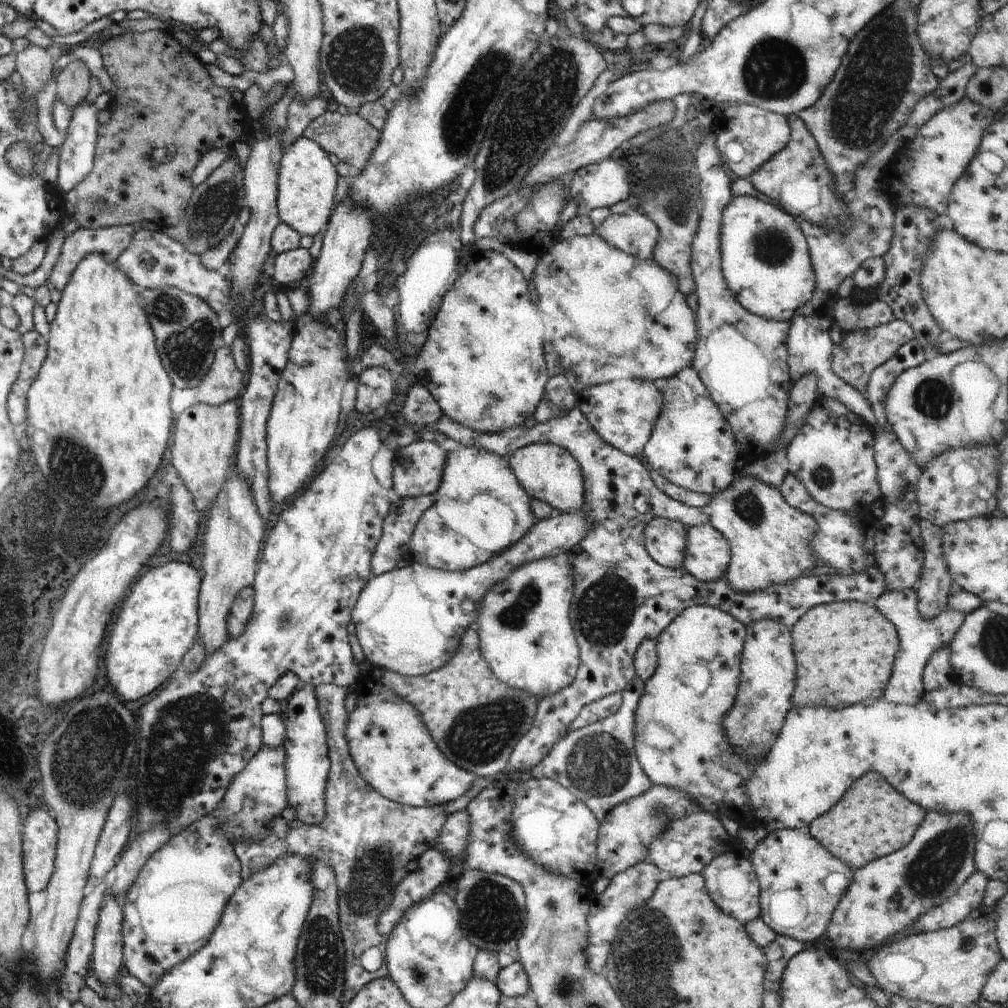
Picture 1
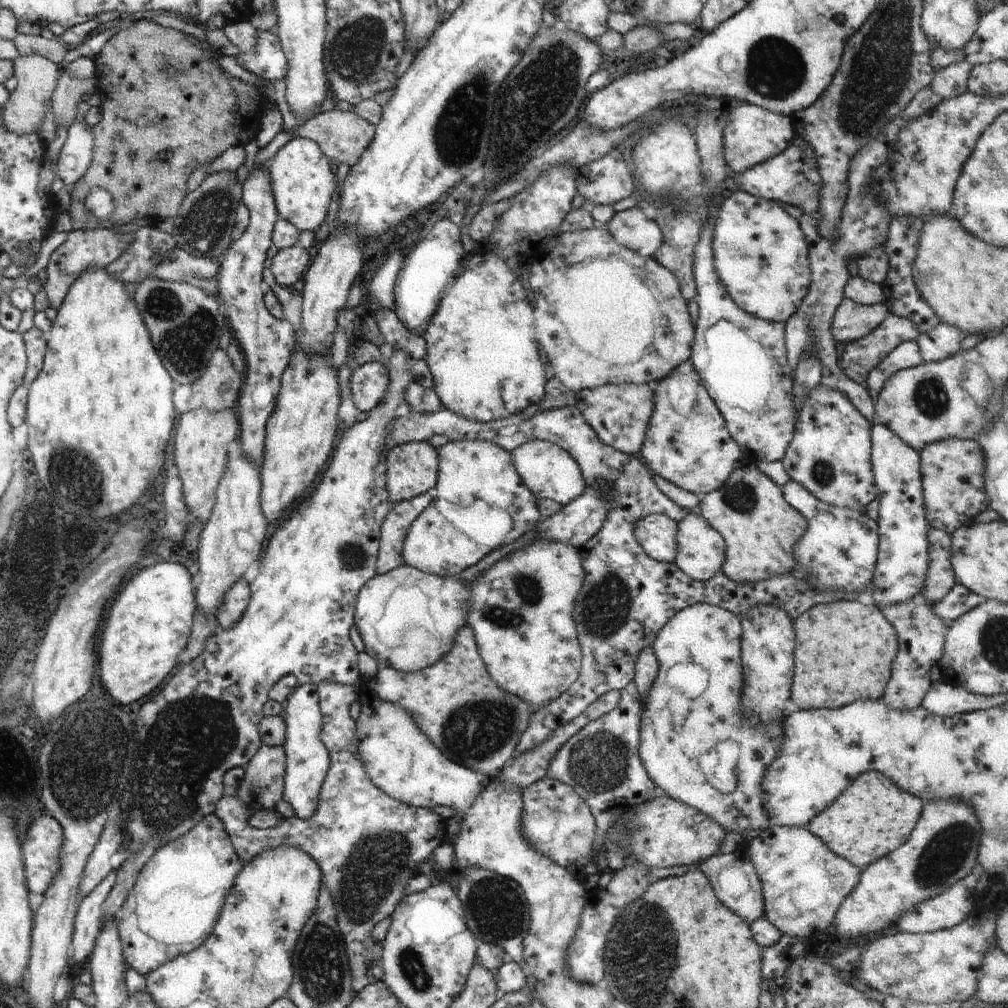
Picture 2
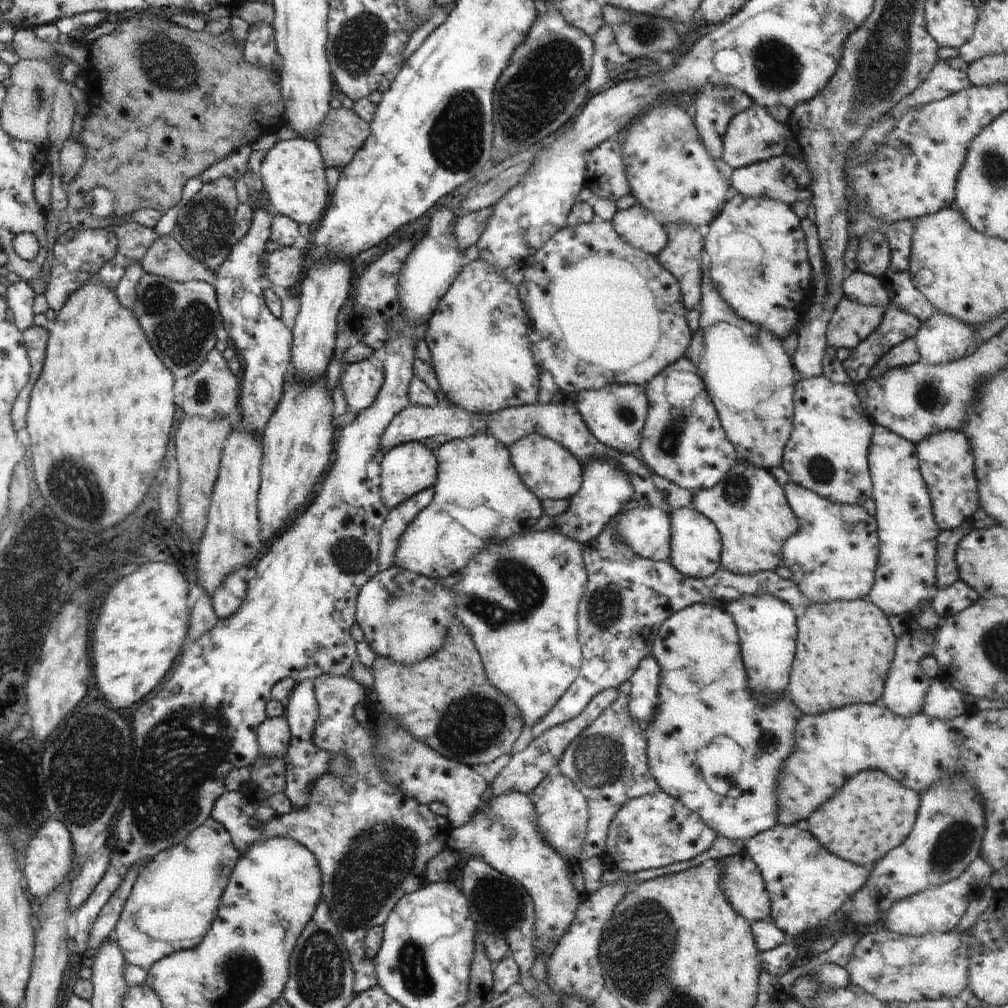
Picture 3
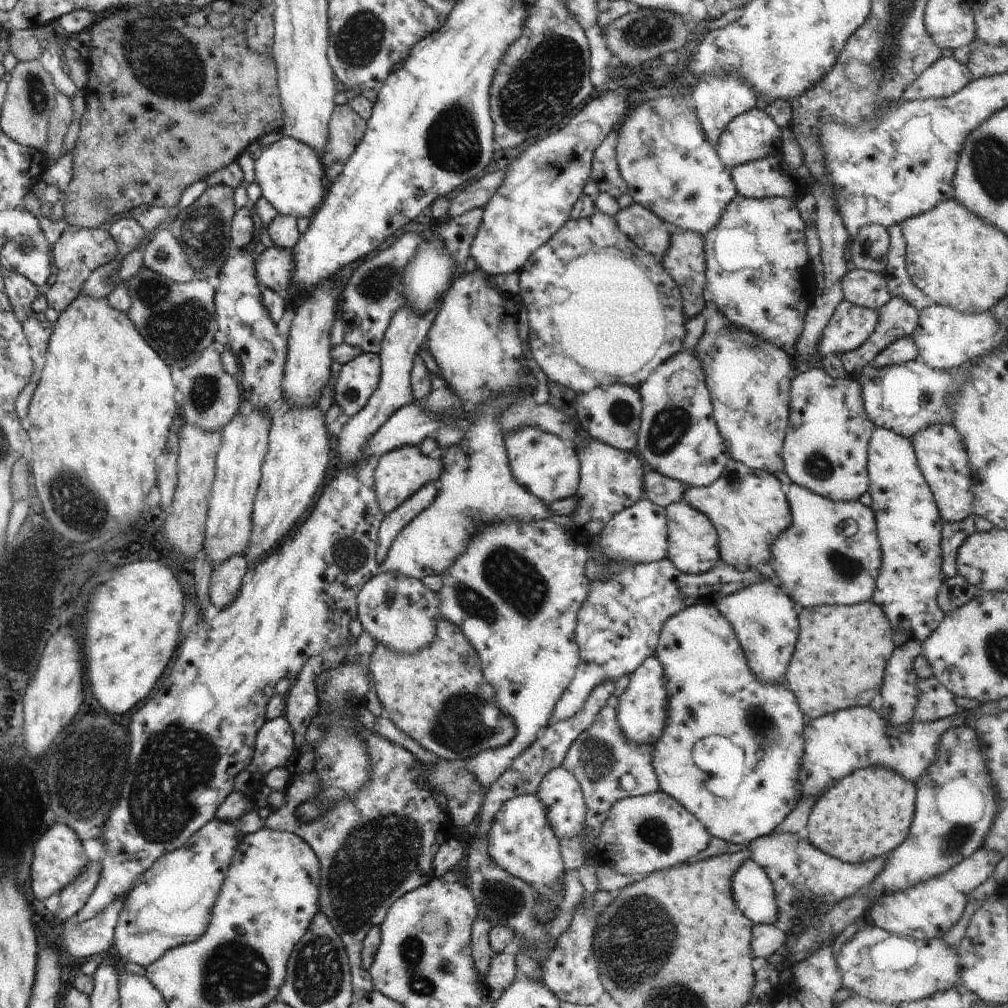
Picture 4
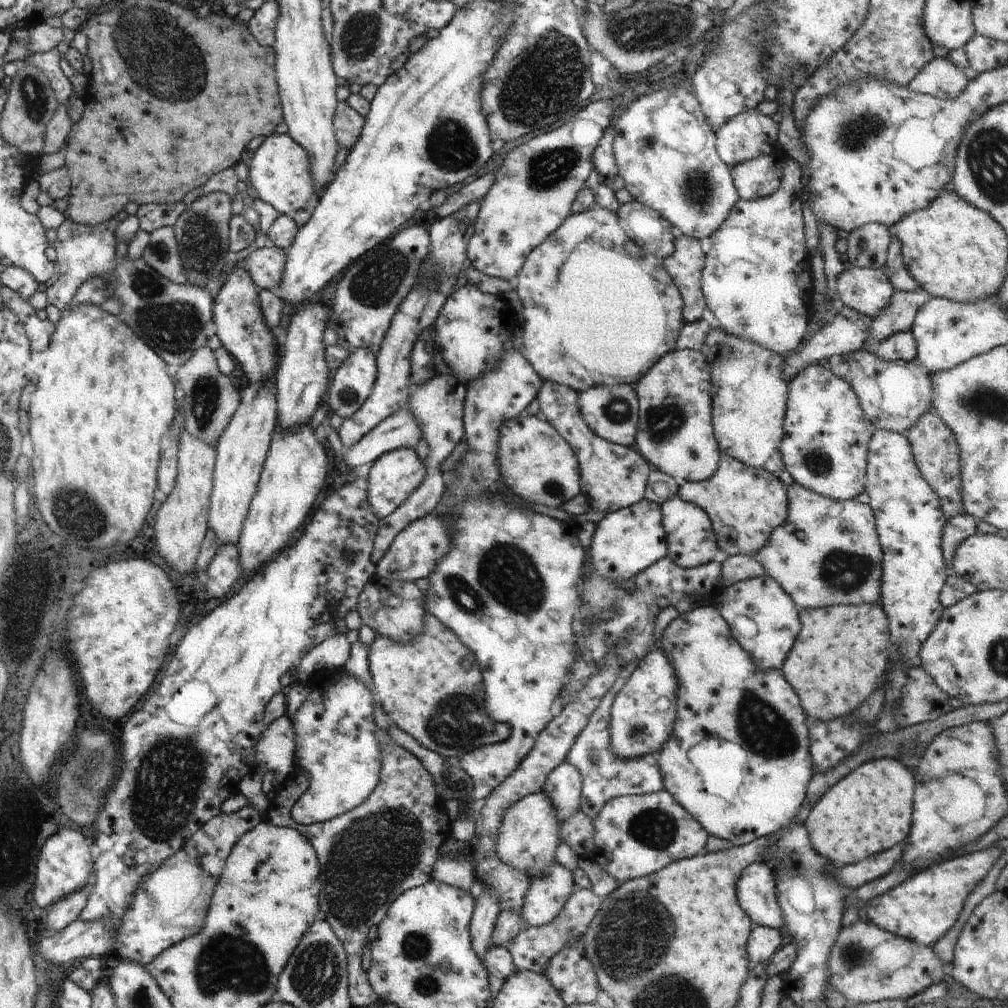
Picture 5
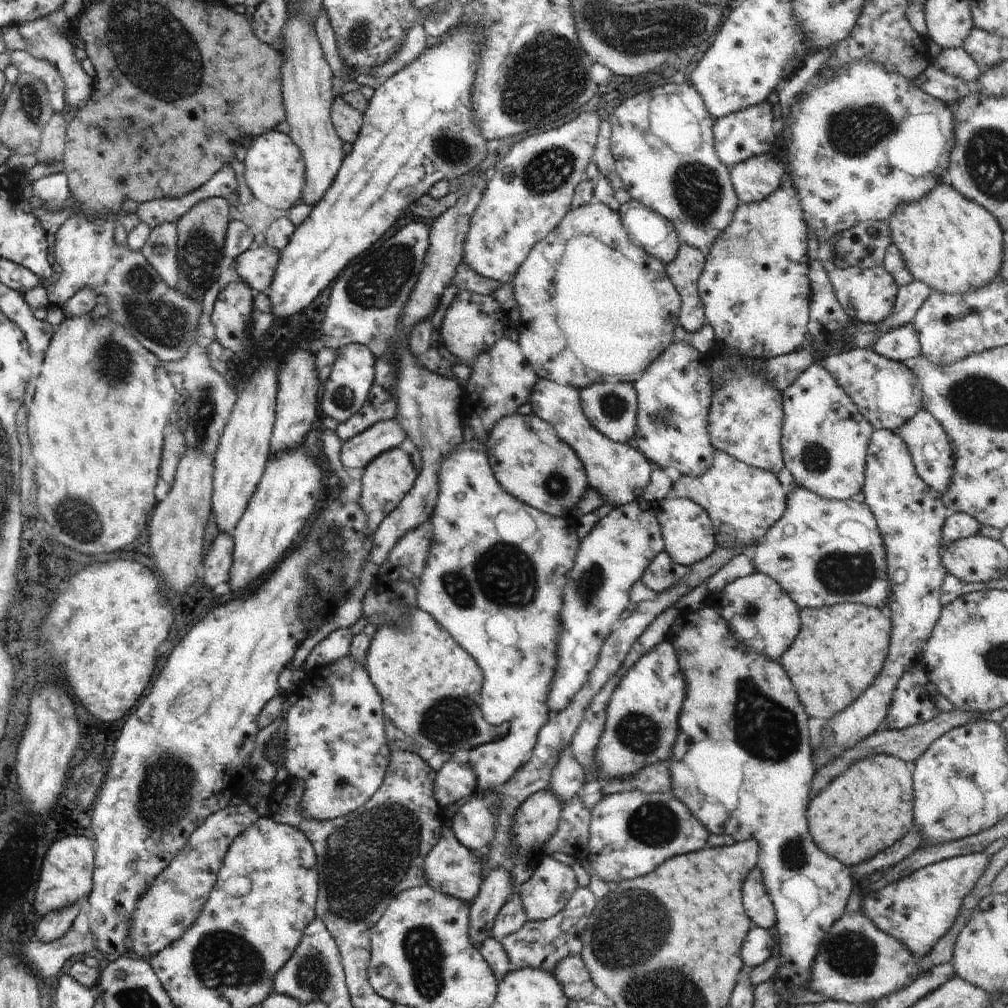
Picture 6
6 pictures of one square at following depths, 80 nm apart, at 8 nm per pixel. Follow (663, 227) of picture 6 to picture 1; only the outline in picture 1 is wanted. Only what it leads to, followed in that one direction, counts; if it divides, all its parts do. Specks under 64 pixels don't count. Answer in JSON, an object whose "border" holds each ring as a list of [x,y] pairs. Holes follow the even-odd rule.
{"border":[[[639,209],[636,211],[636,214],[632,210],[624,214],[611,214],[595,233],[621,252],[640,260],[649,260],[653,258],[652,252],[660,238],[660,230]]]}

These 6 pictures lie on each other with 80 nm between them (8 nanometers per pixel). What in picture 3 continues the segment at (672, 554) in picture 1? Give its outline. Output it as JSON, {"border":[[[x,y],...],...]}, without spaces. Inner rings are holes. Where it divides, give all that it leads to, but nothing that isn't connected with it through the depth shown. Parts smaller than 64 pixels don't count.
{"border":[[[636,506],[618,516],[620,540],[640,558],[670,561],[670,518],[668,511],[654,506]]]}

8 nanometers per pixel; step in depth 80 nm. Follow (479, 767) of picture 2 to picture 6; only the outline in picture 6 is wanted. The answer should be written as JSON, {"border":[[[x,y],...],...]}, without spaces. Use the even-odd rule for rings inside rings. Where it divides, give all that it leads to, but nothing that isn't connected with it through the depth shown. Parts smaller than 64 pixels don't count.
{"border":[[[414,609],[407,613],[398,625],[384,625],[377,629],[371,638],[367,650],[365,669],[381,696],[383,714],[393,724],[408,736],[407,740],[388,741],[391,752],[418,752],[418,748],[426,746],[438,752],[448,752],[451,755],[464,754],[474,747],[493,743],[505,737],[510,730],[510,722],[493,725],[486,722],[481,711],[481,690],[483,687],[483,672],[479,664],[462,648],[452,635],[437,621],[422,609]]]}

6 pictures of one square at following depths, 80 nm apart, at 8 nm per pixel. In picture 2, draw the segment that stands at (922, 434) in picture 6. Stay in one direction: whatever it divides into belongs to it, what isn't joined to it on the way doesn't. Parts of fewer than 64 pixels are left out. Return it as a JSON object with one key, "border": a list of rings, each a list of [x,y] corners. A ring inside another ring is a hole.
{"border":[[[948,438],[926,444],[919,454],[926,520],[936,530],[952,533],[970,522],[988,506],[984,494],[984,456],[972,439]]]}

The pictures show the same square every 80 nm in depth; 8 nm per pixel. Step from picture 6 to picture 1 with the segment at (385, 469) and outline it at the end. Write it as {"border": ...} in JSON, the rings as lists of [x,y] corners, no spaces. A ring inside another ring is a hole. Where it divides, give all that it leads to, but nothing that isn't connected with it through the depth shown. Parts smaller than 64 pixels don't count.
{"border":[[[413,440],[394,452],[392,481],[400,499],[435,495],[442,480],[446,452],[431,441]]]}

